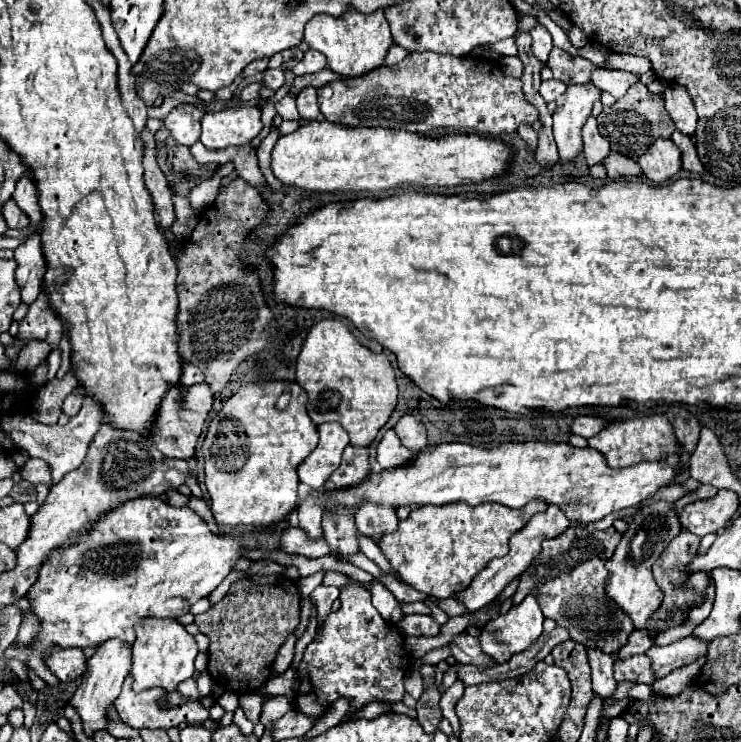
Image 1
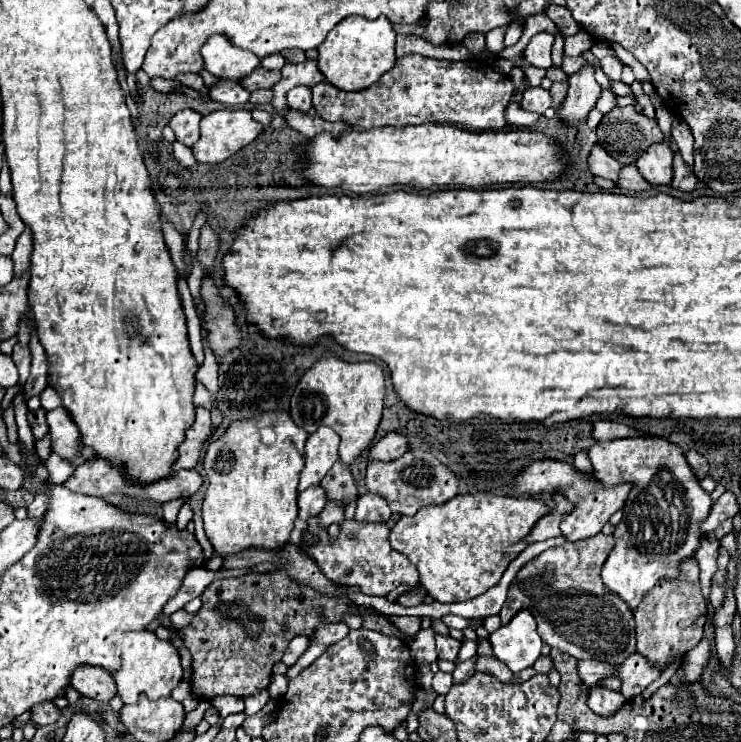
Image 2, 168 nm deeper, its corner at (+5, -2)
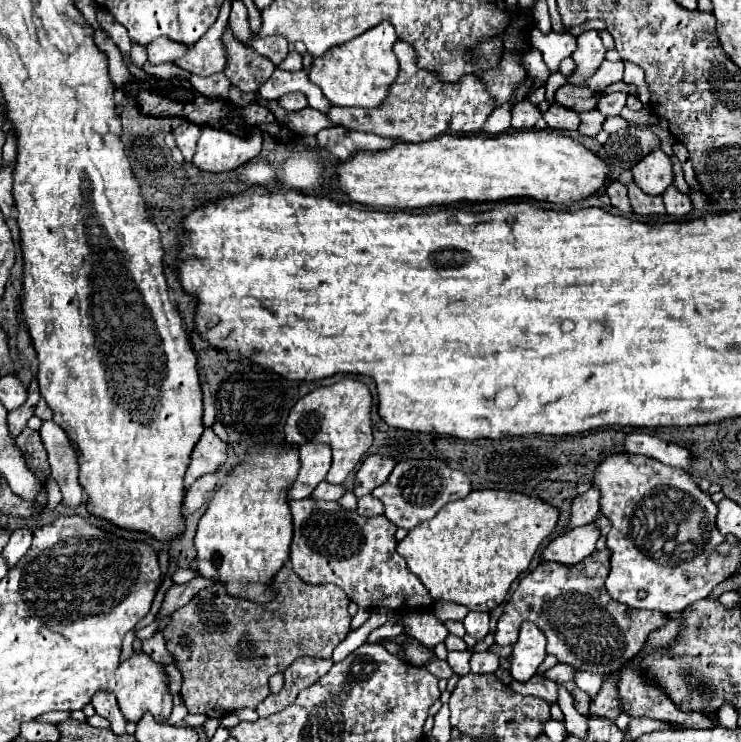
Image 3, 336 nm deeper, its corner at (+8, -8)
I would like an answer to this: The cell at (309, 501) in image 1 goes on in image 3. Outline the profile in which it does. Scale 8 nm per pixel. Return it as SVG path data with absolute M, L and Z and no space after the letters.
M322 482L318 488L314 488L314 492L310 494L312 500L324 500L324 502L330 502L330 500L338 500L346 490L342 486L332 486L330 482Z

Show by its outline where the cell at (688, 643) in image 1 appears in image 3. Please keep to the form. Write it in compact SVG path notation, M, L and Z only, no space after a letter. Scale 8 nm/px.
M610 674L604 680L598 696L592 700L590 714L592 716L604 716L604 718L616 720L620 710L622 710L622 706L618 704L618 676Z

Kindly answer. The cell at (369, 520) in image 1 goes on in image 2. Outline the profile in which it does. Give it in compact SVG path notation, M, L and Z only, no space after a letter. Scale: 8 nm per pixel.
M365 492L357 500L355 518L361 522L389 522L391 510L389 510L387 500L383 496L373 494L373 492Z

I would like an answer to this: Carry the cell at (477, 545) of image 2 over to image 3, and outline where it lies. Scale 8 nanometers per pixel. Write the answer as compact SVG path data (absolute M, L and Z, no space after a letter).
M474 490L470 496L446 504L432 520L412 528L406 538L396 544L396 550L406 560L408 570L422 580L432 600L456 602L470 610L490 612L506 598L510 584L528 568L540 542L554 530L556 522L558 508L542 502L538 496L504 490Z

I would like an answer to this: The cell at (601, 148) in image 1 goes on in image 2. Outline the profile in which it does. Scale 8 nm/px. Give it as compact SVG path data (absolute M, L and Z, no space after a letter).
M595 146L591 156L589 156L589 166L591 166L591 172L595 176L601 176L601 178L607 178L611 180L613 184L617 184L617 176L619 176L619 170L623 168L619 162L615 162L601 146Z

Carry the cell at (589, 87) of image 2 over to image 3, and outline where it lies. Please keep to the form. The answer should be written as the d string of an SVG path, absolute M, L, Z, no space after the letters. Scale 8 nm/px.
M596 30L582 32L578 36L578 48L572 54L572 60L576 62L576 72L570 74L568 84L578 88L588 88L586 80L590 80L590 76L594 76L594 72L600 68L604 54L606 50L602 46L598 32Z

